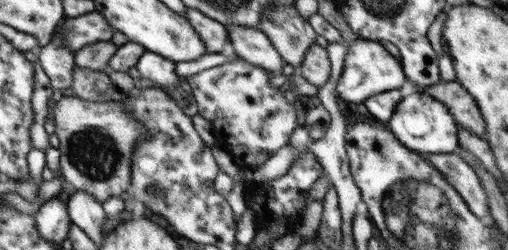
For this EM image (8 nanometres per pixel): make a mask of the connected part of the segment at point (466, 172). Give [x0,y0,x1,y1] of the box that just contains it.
[421,153,490,221]

